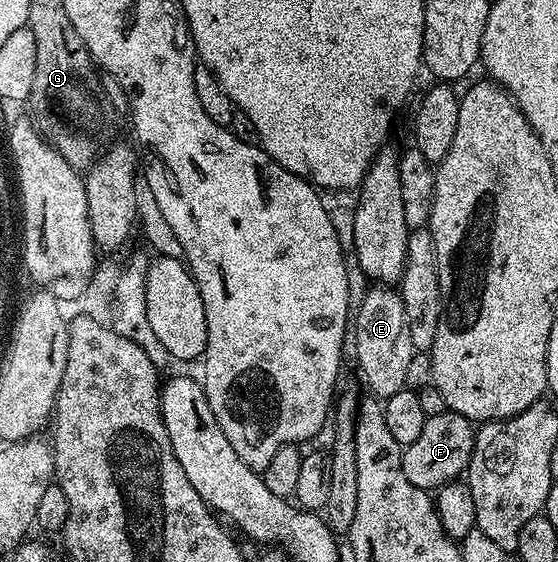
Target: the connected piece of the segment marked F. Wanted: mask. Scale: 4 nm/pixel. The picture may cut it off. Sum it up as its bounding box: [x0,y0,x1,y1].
[401,410,476,490]

